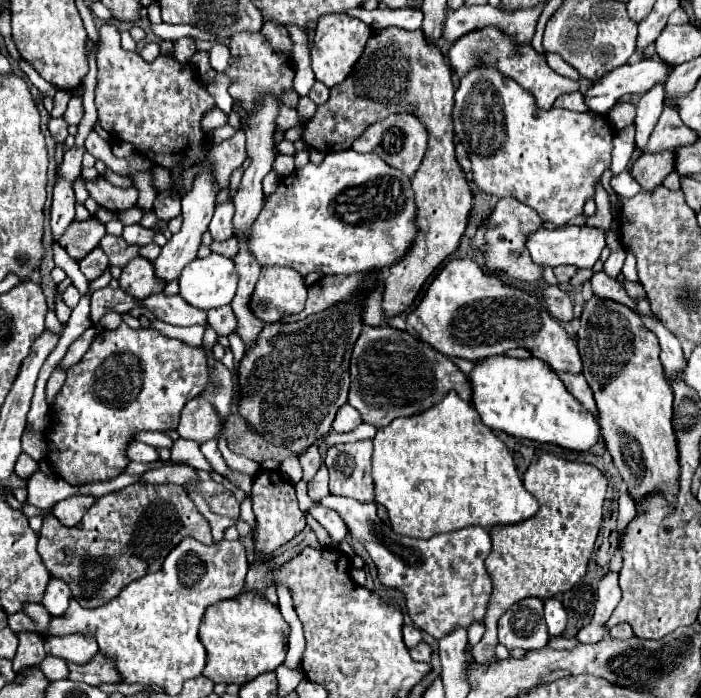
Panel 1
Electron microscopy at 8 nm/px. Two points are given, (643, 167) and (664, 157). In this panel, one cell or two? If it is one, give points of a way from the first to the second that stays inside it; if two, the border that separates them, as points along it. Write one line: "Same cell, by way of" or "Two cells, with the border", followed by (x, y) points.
Same cell, by way of (652, 166)

